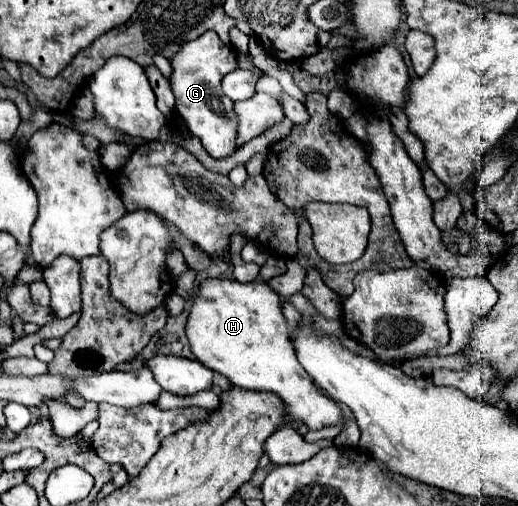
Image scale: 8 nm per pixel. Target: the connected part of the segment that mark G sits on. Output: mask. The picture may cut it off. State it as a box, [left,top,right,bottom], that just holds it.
[169,31,237,159]

